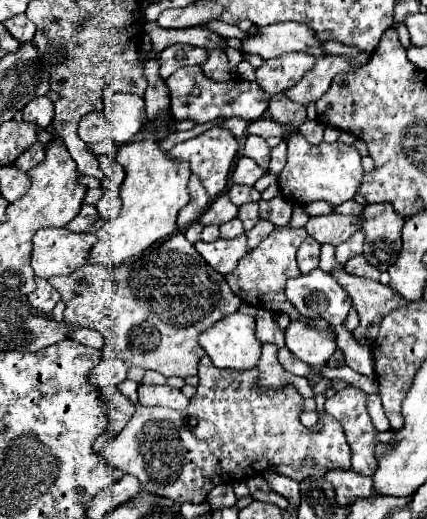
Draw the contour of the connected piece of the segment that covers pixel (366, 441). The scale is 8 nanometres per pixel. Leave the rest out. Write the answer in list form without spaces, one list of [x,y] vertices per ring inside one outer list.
[[[345,387],[325,401],[325,411],[341,423],[347,435],[347,443],[351,447],[353,457],[353,471],[371,477],[371,473],[377,469],[375,459],[377,431],[365,409],[365,399],[367,393],[363,393],[361,389]]]

